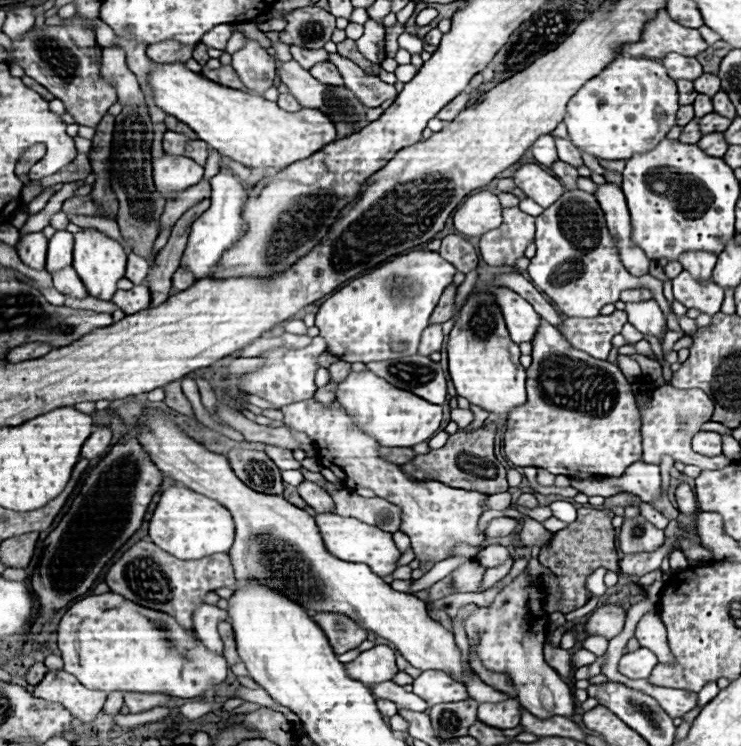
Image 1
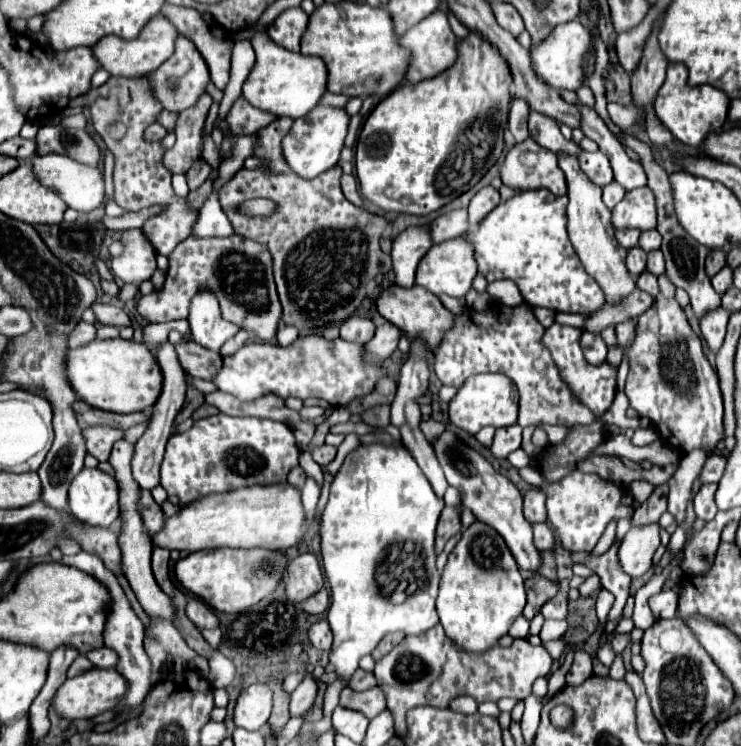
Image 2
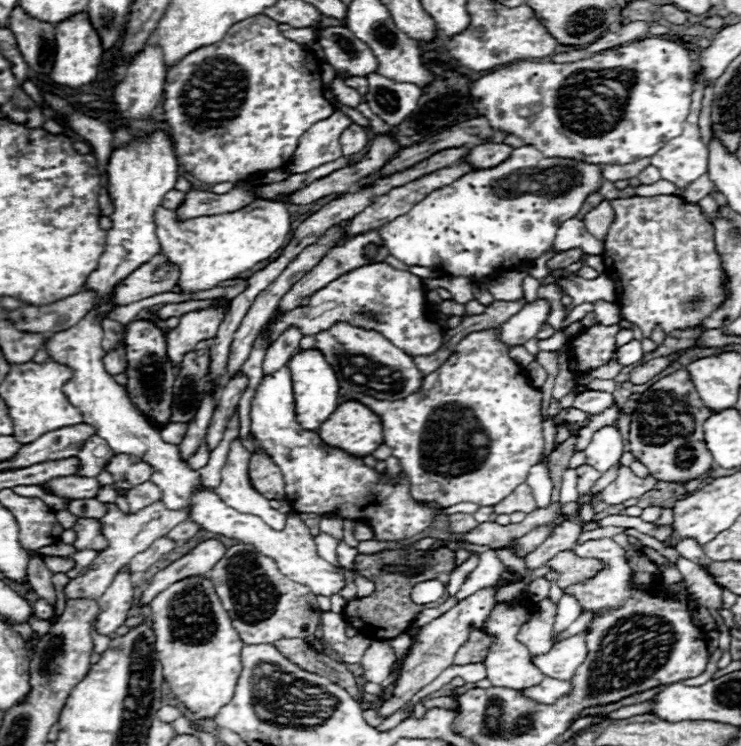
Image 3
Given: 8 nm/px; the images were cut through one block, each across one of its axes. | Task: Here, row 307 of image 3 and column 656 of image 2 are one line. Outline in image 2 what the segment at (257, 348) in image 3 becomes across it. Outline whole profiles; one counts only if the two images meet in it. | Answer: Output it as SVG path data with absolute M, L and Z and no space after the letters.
M666 276L658 278L660 294L654 306L644 312L636 324L634 340L622 346L614 334L614 328L604 330L602 338L610 348L620 348L630 362L630 372L626 380L626 396L630 406L654 422L656 430L662 434L666 446L678 452L690 452L700 446L710 446L712 450L722 440L722 394L718 388L716 370L704 356L700 338L692 332L684 310L674 300L672 282Z

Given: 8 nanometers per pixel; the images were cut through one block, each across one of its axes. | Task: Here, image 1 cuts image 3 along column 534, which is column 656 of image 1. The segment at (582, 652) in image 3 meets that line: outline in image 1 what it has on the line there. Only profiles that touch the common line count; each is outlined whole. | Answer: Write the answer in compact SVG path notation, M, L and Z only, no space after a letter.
M638 648L636 652L628 652L620 658L620 674L628 676L628 678L648 678L652 674L652 670L656 668L658 660L656 654L652 654L648 648Z

